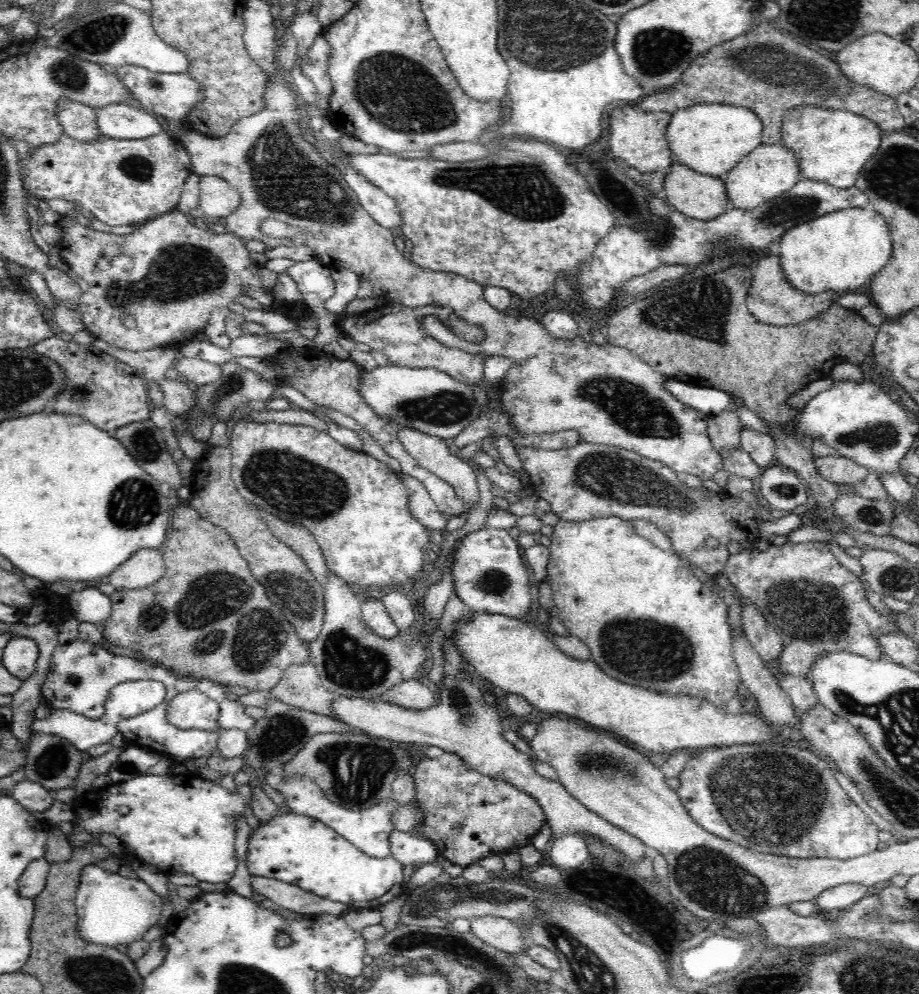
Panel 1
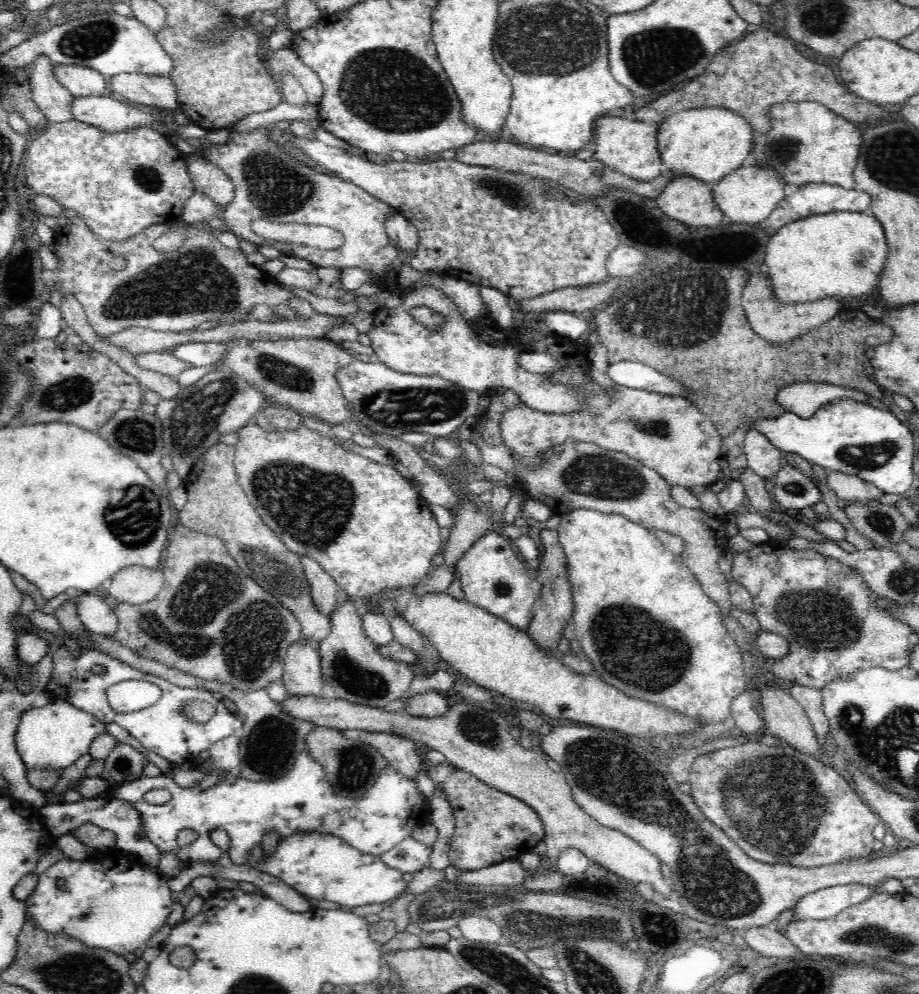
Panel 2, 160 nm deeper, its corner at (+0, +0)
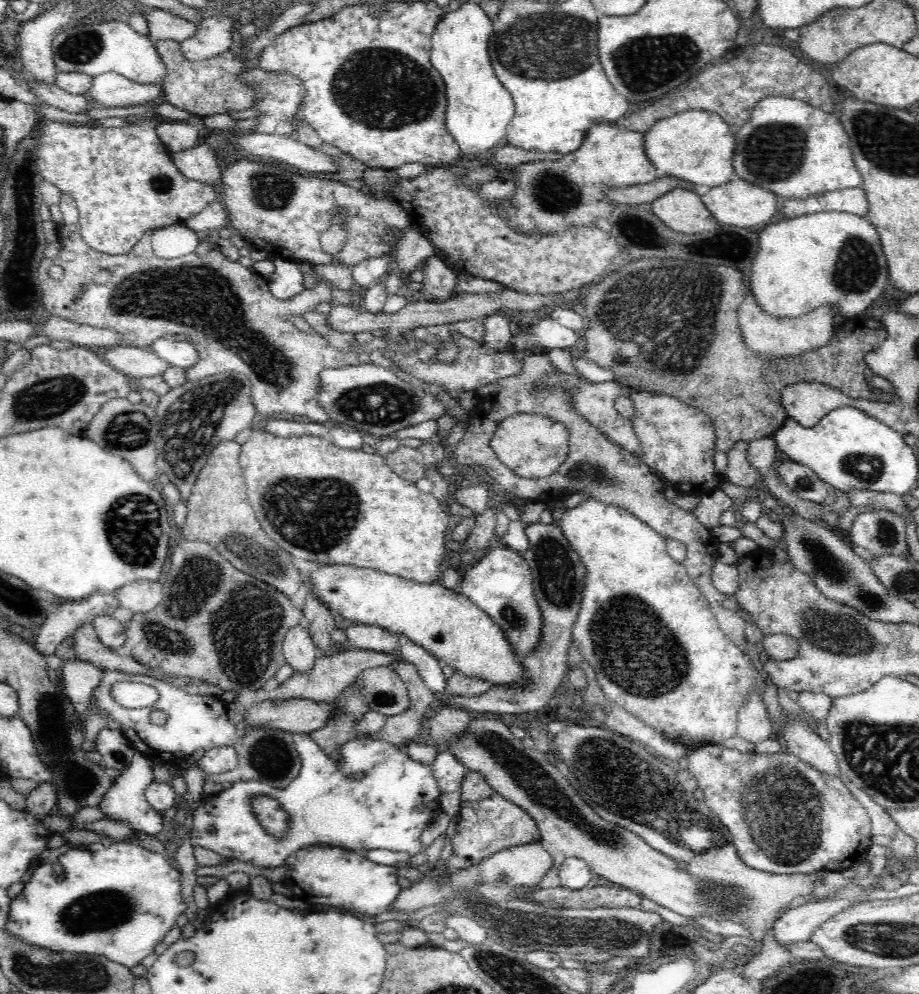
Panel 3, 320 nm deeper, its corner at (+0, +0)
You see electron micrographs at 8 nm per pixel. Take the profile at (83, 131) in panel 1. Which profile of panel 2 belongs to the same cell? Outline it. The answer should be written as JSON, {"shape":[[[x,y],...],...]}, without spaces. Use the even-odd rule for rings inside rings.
{"shape":[[[44,54],[30,66],[30,89],[36,107],[50,123],[68,122],[72,117],[73,94],[55,78],[53,63]]]}

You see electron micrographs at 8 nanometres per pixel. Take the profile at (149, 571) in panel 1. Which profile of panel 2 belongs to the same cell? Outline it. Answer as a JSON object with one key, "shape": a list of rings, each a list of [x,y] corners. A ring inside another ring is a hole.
{"shape":[[[134,566],[126,568],[104,586],[104,590],[117,603],[144,604],[159,596],[165,579],[162,567]]]}

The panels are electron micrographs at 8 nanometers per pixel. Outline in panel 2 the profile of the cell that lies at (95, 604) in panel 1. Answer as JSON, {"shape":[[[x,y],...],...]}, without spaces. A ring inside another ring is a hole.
{"shape":[[[101,592],[82,594],[76,603],[78,616],[91,634],[114,636],[118,628],[118,617],[114,608],[106,605]]]}

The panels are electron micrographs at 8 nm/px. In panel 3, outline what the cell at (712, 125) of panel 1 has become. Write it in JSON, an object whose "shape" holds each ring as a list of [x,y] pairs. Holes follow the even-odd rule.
{"shape":[[[688,110],[656,121],[645,133],[645,153],[656,167],[658,179],[680,178],[711,189],[727,184],[735,175],[733,156],[736,148],[734,127],[715,113]]]}

